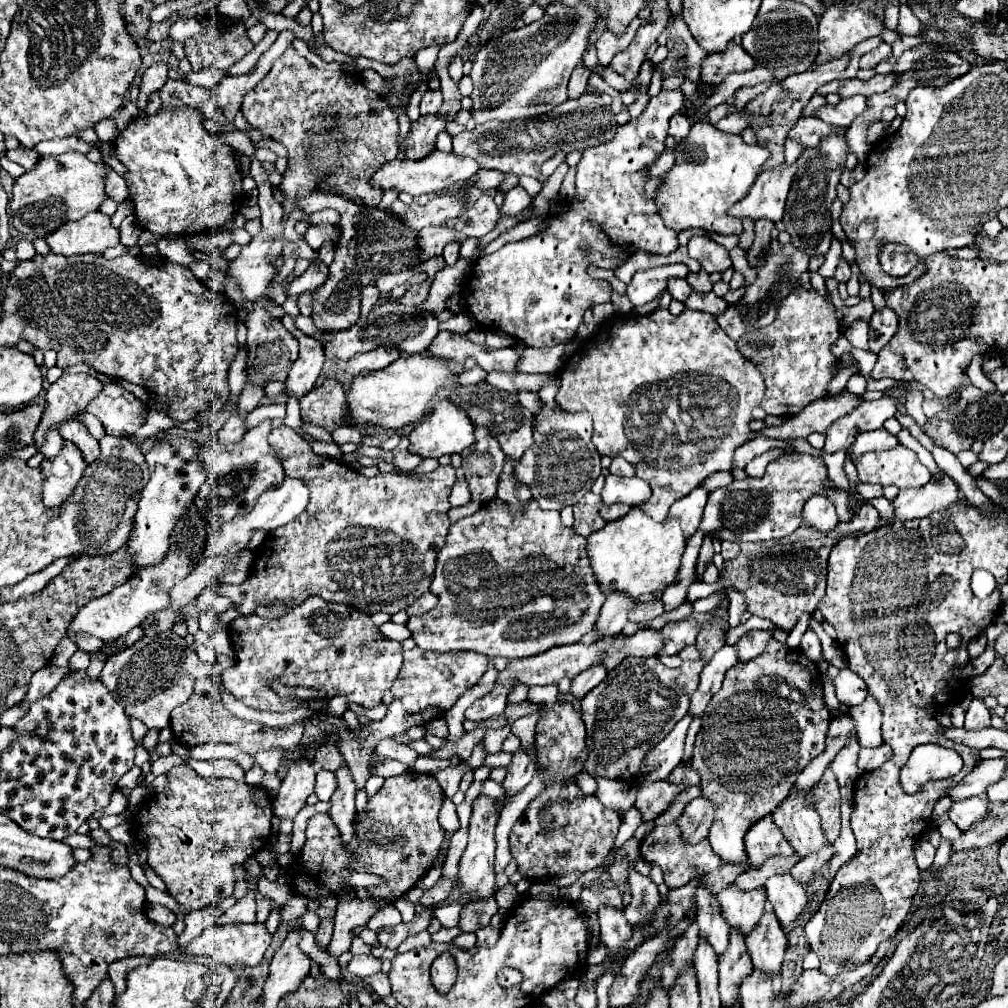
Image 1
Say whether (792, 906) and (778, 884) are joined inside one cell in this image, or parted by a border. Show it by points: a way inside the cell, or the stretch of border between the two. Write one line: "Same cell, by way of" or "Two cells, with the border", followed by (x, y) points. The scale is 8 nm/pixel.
Same cell, by way of (783, 895)

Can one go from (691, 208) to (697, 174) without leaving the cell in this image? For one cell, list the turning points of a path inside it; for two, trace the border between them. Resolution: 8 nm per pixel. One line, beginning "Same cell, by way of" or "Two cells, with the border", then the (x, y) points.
Same cell, by way of (687, 192)

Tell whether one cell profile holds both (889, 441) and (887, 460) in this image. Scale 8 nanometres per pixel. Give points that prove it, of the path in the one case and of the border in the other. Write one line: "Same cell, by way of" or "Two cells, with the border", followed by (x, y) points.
Two cells, with the border (853, 462), (855, 459), (857, 459), (857, 457), (861, 457), (861, 455), (864, 455), (865, 453), (894, 449), (898, 444)

